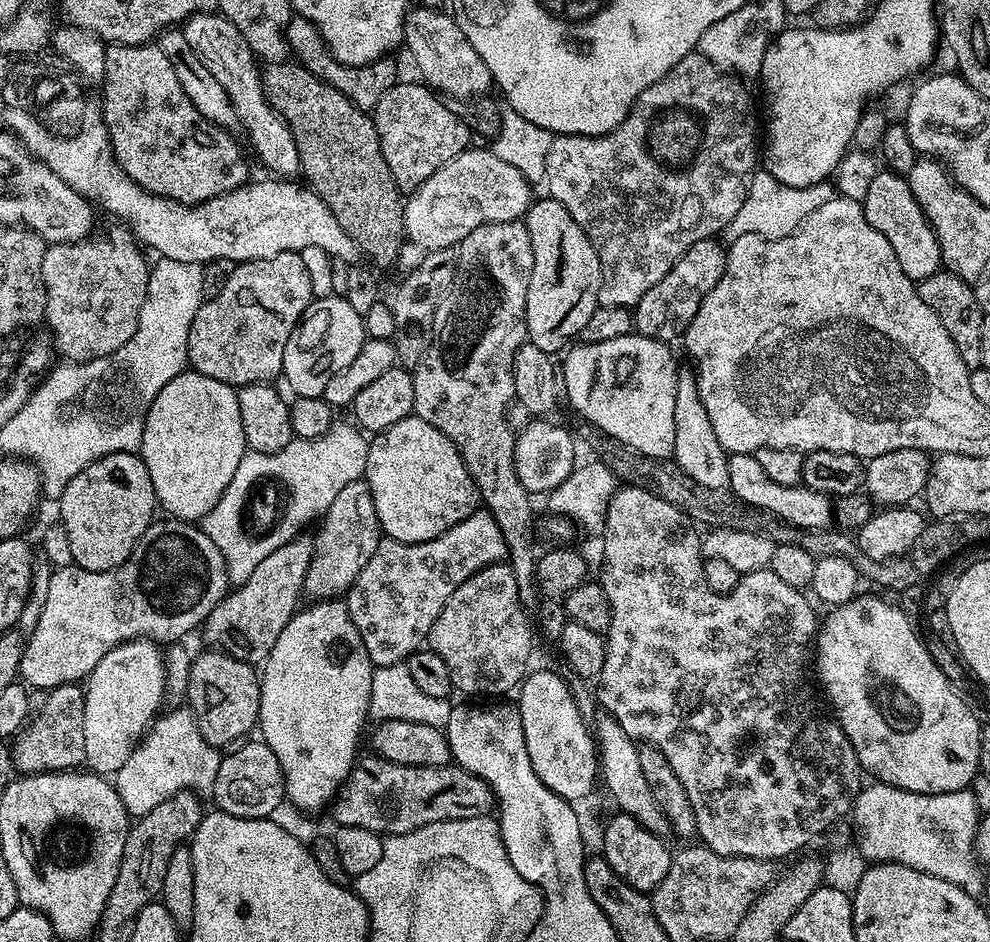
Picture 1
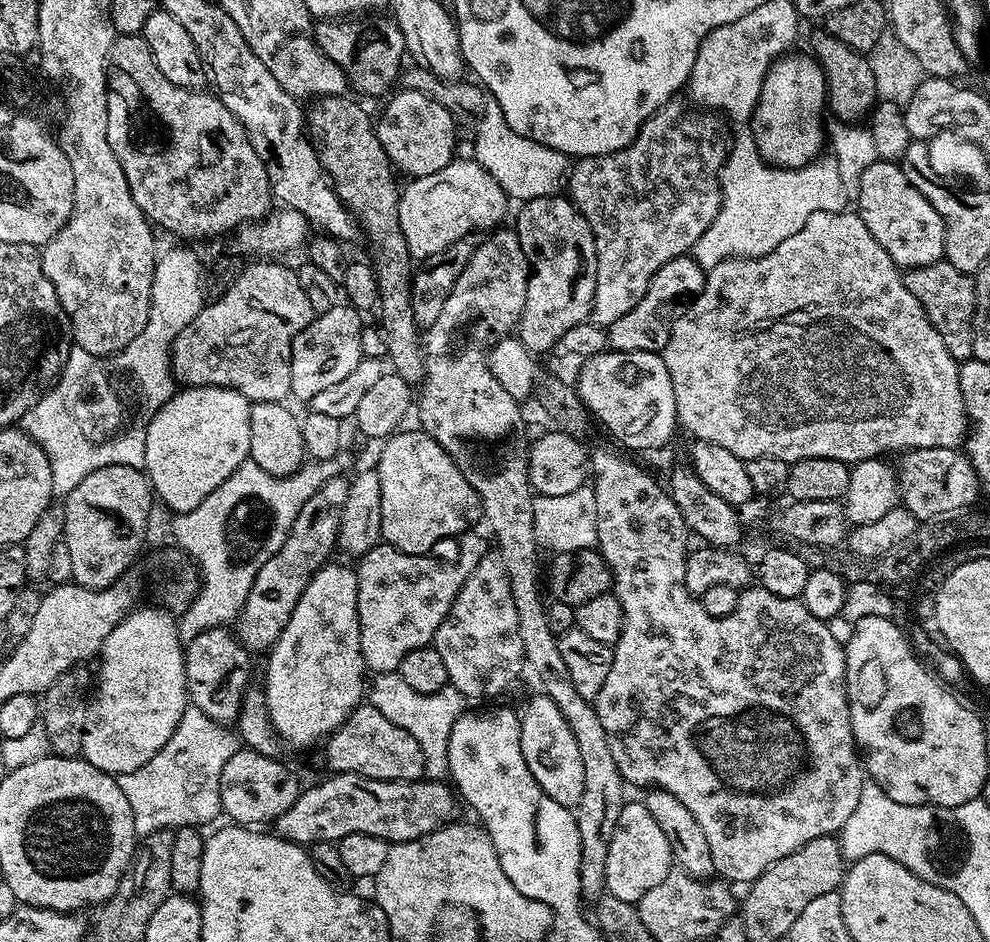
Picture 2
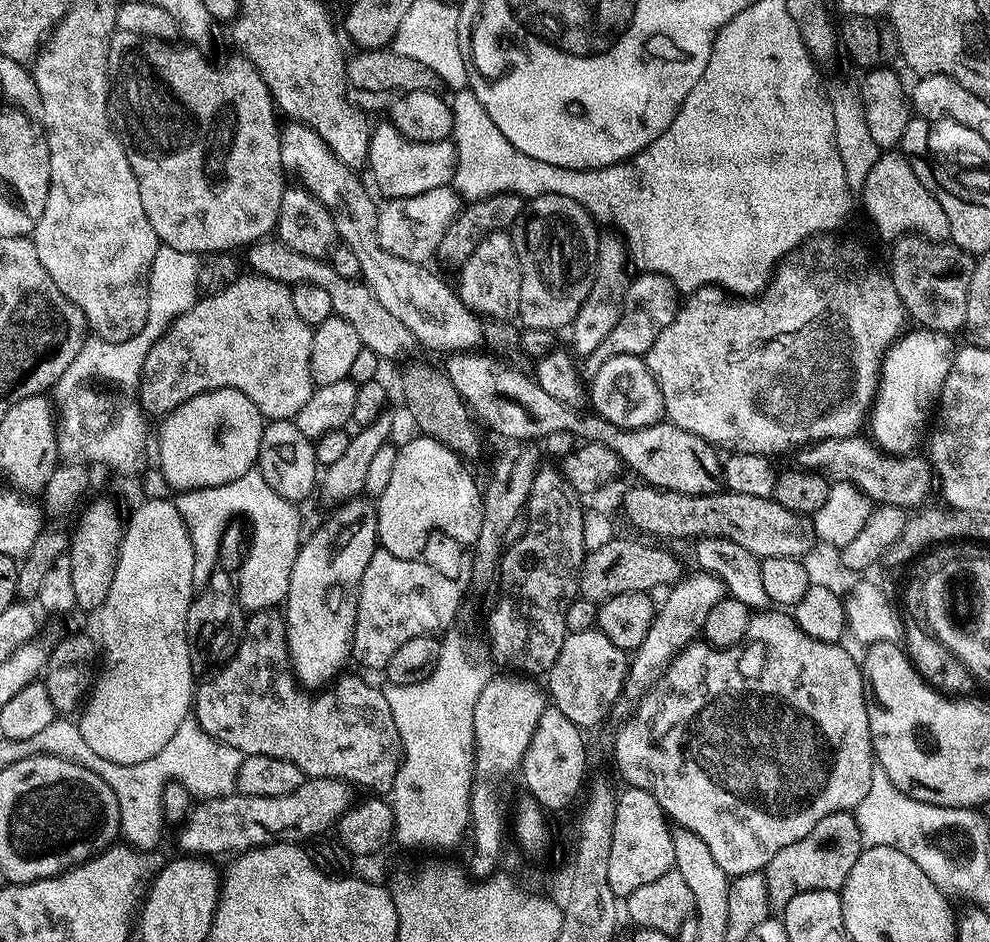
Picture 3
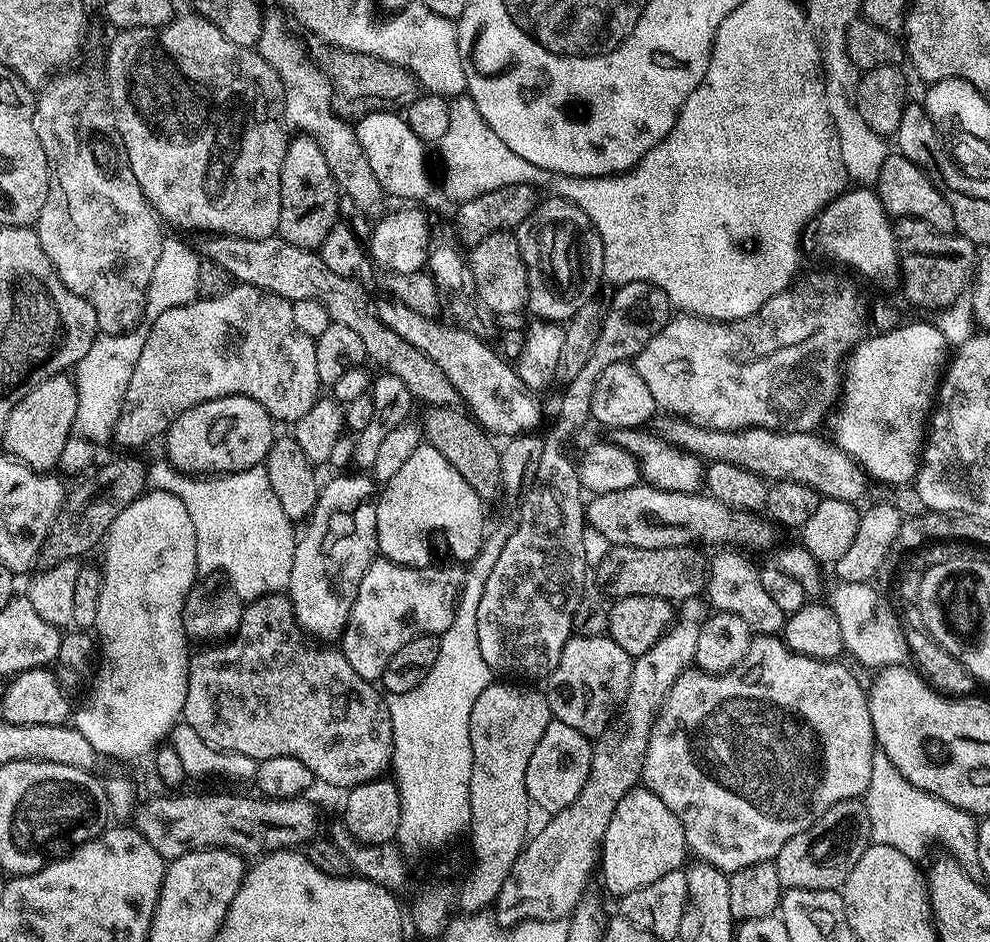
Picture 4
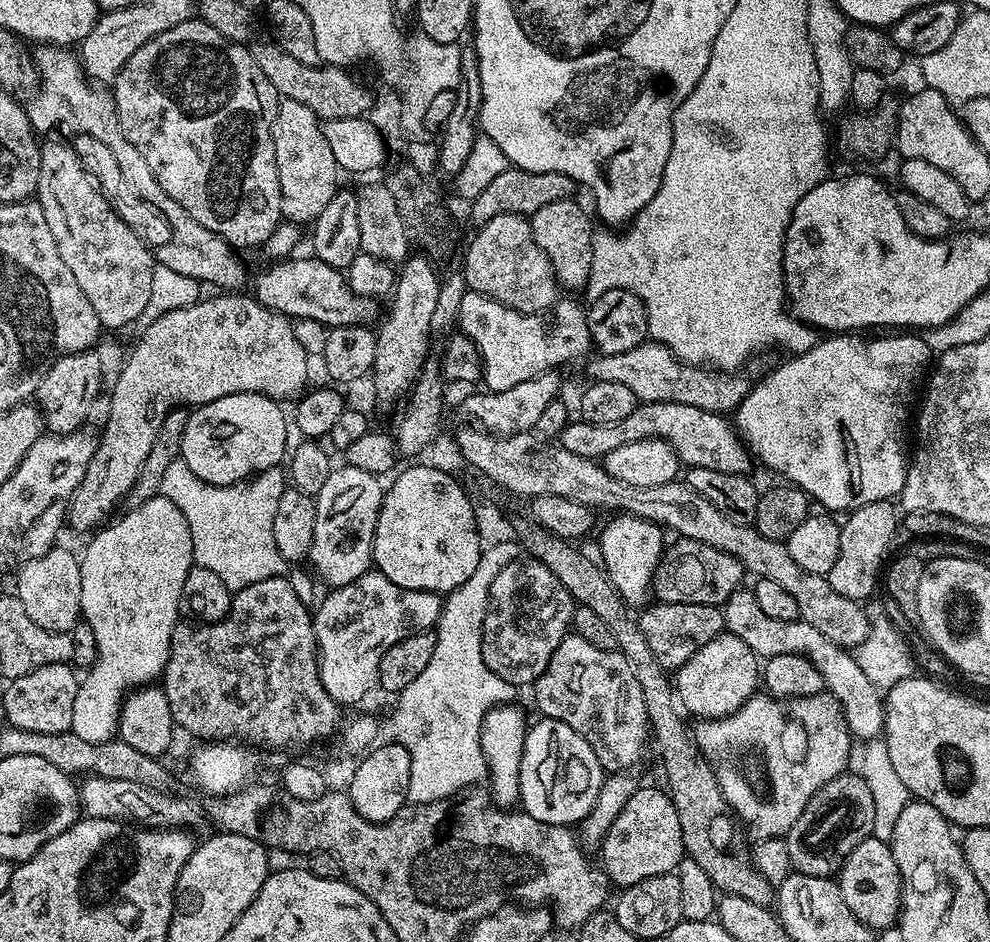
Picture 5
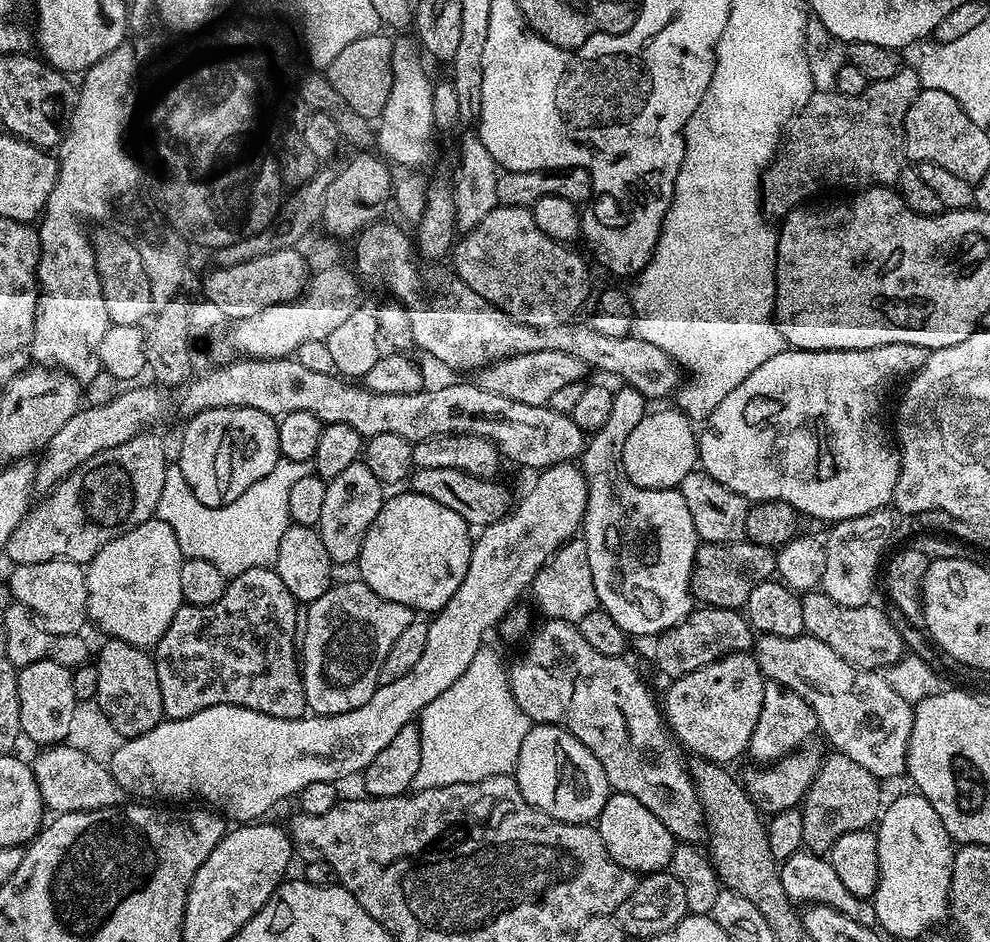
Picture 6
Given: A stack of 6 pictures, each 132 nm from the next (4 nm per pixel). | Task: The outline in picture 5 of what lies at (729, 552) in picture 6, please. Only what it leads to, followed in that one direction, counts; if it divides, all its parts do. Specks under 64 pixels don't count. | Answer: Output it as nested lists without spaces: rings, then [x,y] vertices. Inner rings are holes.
[[[697,540],[675,541],[677,544],[667,549],[660,565],[656,567],[656,576],[652,580],[651,591],[661,604],[715,604],[722,606],[734,593],[741,591],[740,584],[746,579],[742,562],[726,550],[714,550]]]

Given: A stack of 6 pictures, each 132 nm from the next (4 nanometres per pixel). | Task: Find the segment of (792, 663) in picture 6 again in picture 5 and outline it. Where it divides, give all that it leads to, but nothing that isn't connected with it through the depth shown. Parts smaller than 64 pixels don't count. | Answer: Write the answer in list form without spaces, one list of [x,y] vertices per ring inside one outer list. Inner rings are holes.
[[[741,590],[734,593],[727,602],[722,605],[724,609],[724,627],[733,632],[750,650],[754,650],[757,657],[767,658],[780,654],[798,654],[804,656],[822,674],[827,691],[835,697],[844,711],[844,717],[848,723],[848,731],[857,741],[872,740],[884,731],[884,702],[885,697],[881,689],[874,682],[870,682],[862,672],[856,661],[855,655],[847,648],[840,648],[826,634],[814,630],[810,622],[805,620],[791,620],[781,622],[779,618],[770,618],[758,606],[758,598],[754,598],[751,590]]]

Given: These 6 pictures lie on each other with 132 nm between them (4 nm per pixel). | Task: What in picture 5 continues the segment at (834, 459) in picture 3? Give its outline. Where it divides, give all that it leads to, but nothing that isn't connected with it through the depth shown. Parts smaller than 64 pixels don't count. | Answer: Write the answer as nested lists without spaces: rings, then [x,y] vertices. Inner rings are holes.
[[[640,402],[634,414],[621,418],[619,422],[592,424],[583,418],[577,421],[577,424],[576,421],[569,423],[558,440],[562,447],[570,450],[570,454],[578,454],[587,460],[603,461],[610,450],[618,450],[618,446],[630,446],[630,442],[664,440],[676,451],[681,465],[688,468],[722,470],[722,474],[748,476],[754,465],[754,457],[748,451],[744,437],[736,431],[727,415],[702,410],[698,406],[686,406],[682,402]]]

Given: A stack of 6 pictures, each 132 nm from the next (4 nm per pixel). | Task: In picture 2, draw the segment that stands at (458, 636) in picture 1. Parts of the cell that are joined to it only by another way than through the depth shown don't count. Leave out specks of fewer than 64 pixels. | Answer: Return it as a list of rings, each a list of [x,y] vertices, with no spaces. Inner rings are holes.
[[[495,550],[485,552],[480,564],[464,579],[442,626],[434,634],[432,644],[446,665],[448,684],[460,691],[461,697],[480,702],[483,696],[496,696],[525,667],[524,647],[518,630],[518,610],[514,610],[514,594],[510,594],[510,578],[506,574],[506,562]]]

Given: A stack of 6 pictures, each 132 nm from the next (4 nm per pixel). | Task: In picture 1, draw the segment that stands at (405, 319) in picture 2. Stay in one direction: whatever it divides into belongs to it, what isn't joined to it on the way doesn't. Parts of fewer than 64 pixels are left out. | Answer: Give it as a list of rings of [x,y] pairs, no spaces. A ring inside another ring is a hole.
[[[296,62],[268,64],[262,72],[264,93],[271,106],[291,128],[298,148],[301,175],[317,196],[331,208],[338,219],[338,226],[354,241],[357,249],[373,260],[377,269],[388,268],[400,256],[400,247],[406,244],[404,234],[404,196],[394,182],[390,166],[382,157],[381,140],[378,138],[375,119],[360,109],[344,94],[334,90],[324,80]]]

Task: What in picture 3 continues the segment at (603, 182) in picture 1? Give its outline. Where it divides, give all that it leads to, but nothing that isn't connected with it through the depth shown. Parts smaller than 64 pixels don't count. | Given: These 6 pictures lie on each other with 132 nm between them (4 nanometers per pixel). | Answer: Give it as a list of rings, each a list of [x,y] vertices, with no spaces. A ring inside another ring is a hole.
[[[606,234],[600,236],[594,282],[590,286],[590,294],[586,294],[586,302],[582,302],[578,314],[572,319],[570,325],[573,348],[571,351],[580,358],[589,356],[605,340],[606,334],[610,334],[610,330],[614,330],[614,326],[618,326],[620,310],[630,283],[630,275],[628,276],[630,252],[625,241],[619,235],[616,236],[606,236]]]

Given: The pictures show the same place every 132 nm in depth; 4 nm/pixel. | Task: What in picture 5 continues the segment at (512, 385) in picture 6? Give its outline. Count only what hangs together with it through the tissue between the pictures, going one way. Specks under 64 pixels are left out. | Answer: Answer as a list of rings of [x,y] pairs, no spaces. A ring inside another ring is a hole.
[[[655,342],[639,344],[634,350],[626,350],[626,354],[596,354],[588,362],[589,381],[622,382],[622,386],[634,390],[637,401],[646,404],[682,402],[686,406],[698,406],[702,410],[732,414],[750,389],[749,381],[739,380],[739,375],[685,364],[677,360],[666,345]]]

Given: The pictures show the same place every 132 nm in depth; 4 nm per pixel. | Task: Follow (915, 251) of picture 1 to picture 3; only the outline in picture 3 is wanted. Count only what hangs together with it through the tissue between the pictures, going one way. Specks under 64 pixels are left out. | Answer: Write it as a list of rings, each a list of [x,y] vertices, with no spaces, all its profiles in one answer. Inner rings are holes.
[[[898,150],[881,151],[878,162],[874,162],[870,175],[866,177],[862,199],[877,234],[887,242],[913,234],[937,242],[948,240],[950,222],[942,206],[938,206],[938,198],[934,198],[934,194],[930,194],[930,190],[918,182],[918,174],[910,170],[910,162]]]

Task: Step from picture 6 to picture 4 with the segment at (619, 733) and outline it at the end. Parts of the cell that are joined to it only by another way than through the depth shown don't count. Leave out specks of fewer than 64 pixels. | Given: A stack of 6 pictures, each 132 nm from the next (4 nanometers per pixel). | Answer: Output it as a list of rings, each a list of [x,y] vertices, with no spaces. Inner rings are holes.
[[[573,634],[562,650],[562,658],[558,658],[558,666],[546,677],[546,695],[553,717],[566,722],[566,726],[574,726],[583,736],[602,735],[628,699],[633,659],[607,634],[598,638]]]

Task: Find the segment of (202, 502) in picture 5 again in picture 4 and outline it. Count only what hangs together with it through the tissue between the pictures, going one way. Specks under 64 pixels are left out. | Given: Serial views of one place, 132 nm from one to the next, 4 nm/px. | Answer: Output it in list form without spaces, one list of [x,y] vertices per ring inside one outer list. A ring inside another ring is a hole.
[[[257,466],[227,474],[189,474],[165,468],[163,491],[182,498],[194,522],[197,573],[223,576],[245,602],[271,592],[283,593],[294,566],[298,532],[274,495],[268,471]]]

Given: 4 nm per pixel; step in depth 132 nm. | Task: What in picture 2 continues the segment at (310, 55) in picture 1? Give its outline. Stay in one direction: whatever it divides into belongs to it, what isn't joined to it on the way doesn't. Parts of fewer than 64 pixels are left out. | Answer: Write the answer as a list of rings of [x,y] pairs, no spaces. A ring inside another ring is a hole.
[[[368,14],[363,18],[320,18],[314,24],[314,39],[316,44],[341,70],[348,80],[348,87],[354,93],[361,92],[364,96],[387,97],[393,91],[394,85],[401,77],[402,65],[406,60],[406,49],[404,47],[404,35],[395,20],[384,14]]]

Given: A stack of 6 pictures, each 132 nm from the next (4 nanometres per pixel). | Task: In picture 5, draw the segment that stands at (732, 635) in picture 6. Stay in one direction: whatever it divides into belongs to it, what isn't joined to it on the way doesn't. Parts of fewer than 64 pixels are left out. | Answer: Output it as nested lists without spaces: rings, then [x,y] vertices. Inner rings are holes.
[[[652,602],[641,612],[644,613],[639,613],[638,623],[642,634],[646,634],[646,642],[650,642],[650,650],[654,650],[656,661],[663,668],[669,670],[680,668],[695,652],[702,650],[702,646],[706,646],[706,642],[718,638],[720,633],[725,631],[724,609],[715,604],[661,604]]]

